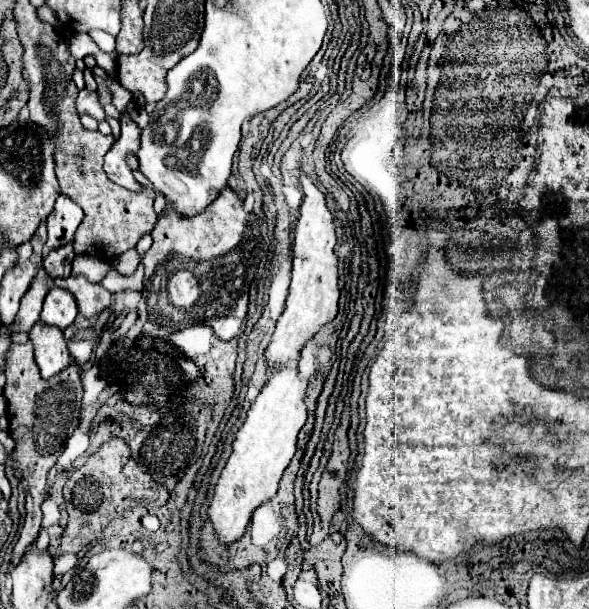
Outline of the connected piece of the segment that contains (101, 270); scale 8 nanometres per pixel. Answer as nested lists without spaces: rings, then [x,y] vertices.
[[[78,256],[72,262],[72,272],[74,274],[84,274],[92,282],[100,282],[110,270],[114,270],[114,262],[100,260],[100,258],[90,258],[90,256]]]

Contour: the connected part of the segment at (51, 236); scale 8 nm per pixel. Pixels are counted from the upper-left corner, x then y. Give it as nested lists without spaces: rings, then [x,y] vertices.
[[[60,194],[56,204],[54,204],[54,210],[46,218],[46,222],[48,222],[46,246],[50,250],[54,250],[54,248],[60,248],[64,244],[70,244],[78,224],[82,222],[82,216],[84,216],[82,208],[76,206],[76,202],[72,198],[68,198],[66,194]]]

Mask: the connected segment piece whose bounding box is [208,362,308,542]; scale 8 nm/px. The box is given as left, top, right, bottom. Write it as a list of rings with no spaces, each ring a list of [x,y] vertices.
[[[282,364],[264,384],[252,402],[244,426],[236,432],[232,454],[216,484],[208,516],[216,528],[220,542],[236,542],[248,528],[252,512],[266,500],[274,498],[280,478],[296,454],[296,436],[306,424],[308,408],[304,404],[308,382],[300,378],[298,364]]]

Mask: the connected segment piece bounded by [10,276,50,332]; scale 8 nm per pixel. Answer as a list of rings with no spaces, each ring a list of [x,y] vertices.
[[[42,276],[32,280],[26,296],[20,302],[20,310],[18,310],[18,316],[16,316],[10,332],[30,330],[40,320],[40,308],[42,308],[42,302],[44,302],[44,296],[48,294],[48,290],[50,290],[50,286]]]

